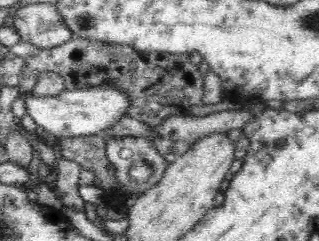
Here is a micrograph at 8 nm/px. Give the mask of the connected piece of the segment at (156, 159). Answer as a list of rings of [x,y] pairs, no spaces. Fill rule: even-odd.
[[[117,135],[105,139],[107,158],[117,168],[117,179],[125,189],[143,192],[161,180],[168,165],[163,155],[152,148],[149,139]],[[135,162],[145,162],[151,168],[151,176],[145,182],[131,181],[131,168]]]

